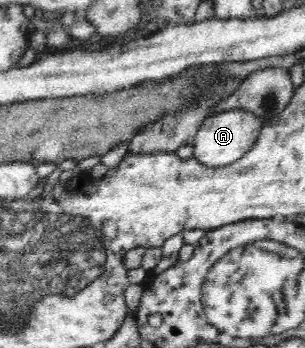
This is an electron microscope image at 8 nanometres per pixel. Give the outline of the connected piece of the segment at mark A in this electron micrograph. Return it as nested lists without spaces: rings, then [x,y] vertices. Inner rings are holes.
[[[231,109],[216,115],[211,114],[203,120],[194,136],[192,158],[206,167],[233,164],[253,148],[264,123],[258,116],[243,109]]]

